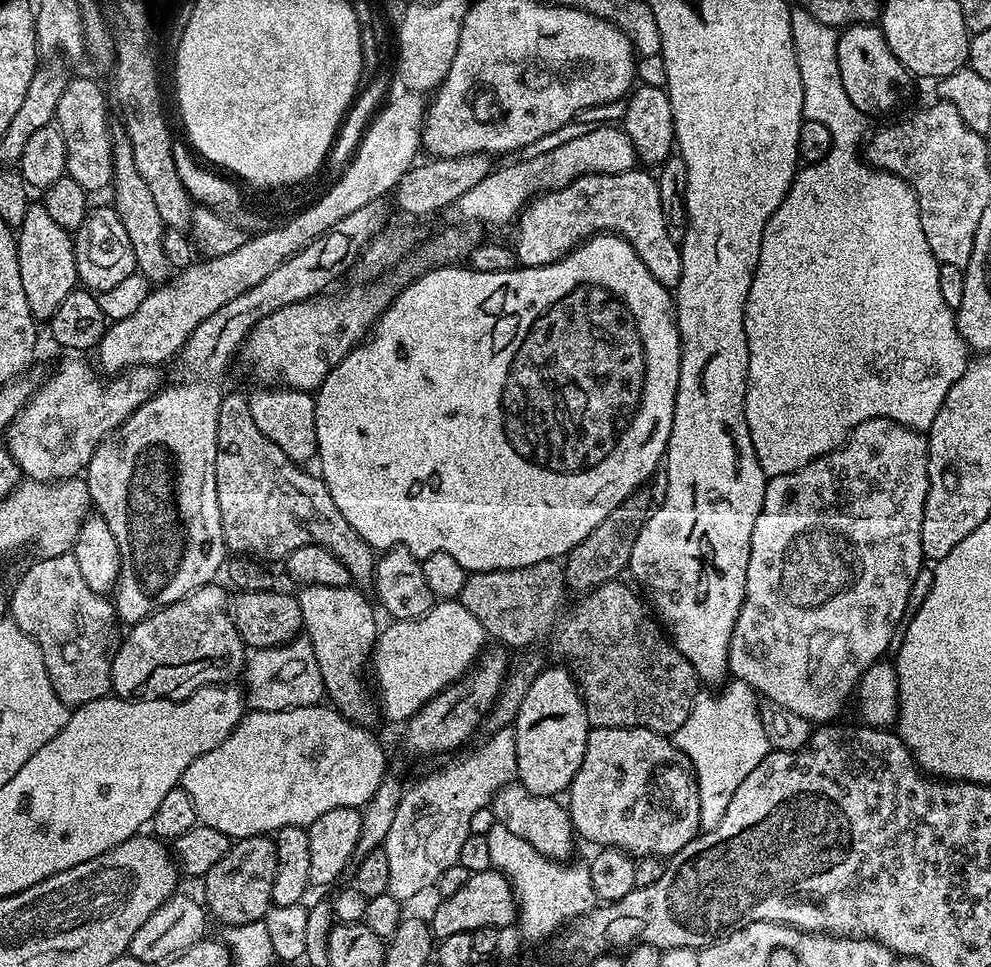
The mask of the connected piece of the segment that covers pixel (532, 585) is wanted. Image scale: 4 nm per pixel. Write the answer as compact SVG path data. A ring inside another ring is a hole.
M547 560L534 566L469 573L458 599L482 623L491 639L498 639L495 641L509 649L528 648L551 634L564 604L564 592L563 567L557 561Z

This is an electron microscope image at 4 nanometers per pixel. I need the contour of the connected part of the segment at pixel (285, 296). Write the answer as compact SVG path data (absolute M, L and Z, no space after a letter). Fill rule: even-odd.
M375 200L370 202L370 206L362 206L358 210L354 210L354 214L346 214L346 218L338 221L329 232L319 236L317 240L311 240L301 252L295 252L286 262L282 262L282 266L278 266L278 270L273 270L271 274L266 274L266 278L262 278L262 282L258 282L258 286L254 286L250 290L246 290L246 294L238 294L238 298L234 298L230 302L226 302L226 306L222 306L210 318L206 318L206 322L202 322L190 334L190 338L184 347L178 353L178 361L180 360L180 368L184 371L184 377L181 380L176 380L173 384L165 383L160 391L148 400L142 406L138 406L138 410L134 410L134 414L130 414L123 420L119 426L114 429L110 435L106 436L101 444L94 450L94 454L90 458L86 469L86 479L88 482L88 493L92 499L95 511L106 522L106 526L110 526L110 534L114 534L114 542L118 542L118 554L120 555L120 577L116 579L114 589L114 609L117 617L121 621L125 620L125 625L131 626L137 624L139 620L145 620L147 616L152 616L158 610L168 608L174 602L184 600L194 590L201 588L203 584L213 583L217 579L216 575L221 575L222 569L226 564L226 549L224 546L224 535L222 534L222 518L218 510L218 490L216 489L216 447L218 446L218 410L220 409L220 398L222 389L220 389L220 379L224 376L224 371L228 368L228 359L235 352L241 351L242 345L247 341L248 336L252 332L259 320L266 318L270 314L274 314L274 310L282 310L284 306L297 304L303 300L310 300L319 297L335 280L340 280L352 267L357 263L361 263L364 251L366 251L372 241L377 236L385 231L384 228L388 224L388 208L384 200Z

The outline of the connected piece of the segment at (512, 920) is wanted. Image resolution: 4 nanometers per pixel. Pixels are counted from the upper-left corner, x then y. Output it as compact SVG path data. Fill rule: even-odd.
M495 870L471 873L462 890L443 897L439 902L441 904L430 915L432 935L437 941L450 938L450 934L472 933L479 928L494 927L504 930L507 929L507 924L515 925L518 920L516 894L512 891L512 883Z

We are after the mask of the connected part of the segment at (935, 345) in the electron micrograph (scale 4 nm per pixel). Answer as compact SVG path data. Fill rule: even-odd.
M796 6L792 8L790 14L790 30L794 34L798 70L802 74L803 119L822 122L822 126L830 130L832 149L830 154L826 154L826 158L822 158L822 162L809 164L797 171L782 206L778 206L778 210L774 210L774 214L766 222L758 254L758 266L750 282L750 294L744 311L744 325L748 335L748 389L744 413L746 426L750 430L750 442L754 442L756 457L765 477L768 478L797 472L802 466L817 460L819 456L833 452L847 440L853 430L862 426L862 422L870 422L874 418L887 418L907 428L926 430L932 425L934 418L938 418L938 410L942 410L942 402L946 402L950 386L954 386L954 382L962 378L970 363L970 350L958 334L953 305L951 303L948 305L944 301L944 292L940 289L942 266L927 245L926 234L922 234L922 218L918 210L916 192L903 176L881 172L862 159L866 116L857 110L854 102L850 102L850 98L846 98L846 86L842 86L842 74L838 70L840 37L837 29L831 28L826 22L818 22L818 18L814 18L814 14L810 14L807 8Z

